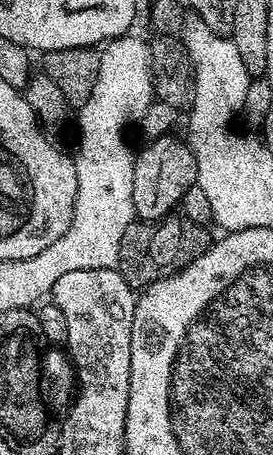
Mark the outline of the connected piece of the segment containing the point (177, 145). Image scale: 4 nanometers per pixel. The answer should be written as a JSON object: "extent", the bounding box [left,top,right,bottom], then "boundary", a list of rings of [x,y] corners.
{"extent":[133,134,197,221],"boundary":[[[173,134],[148,141],[142,152],[136,153],[133,162],[133,214],[138,221],[159,220],[170,215],[180,205],[189,187],[197,183],[197,166],[193,151],[184,139],[176,140]]]}

